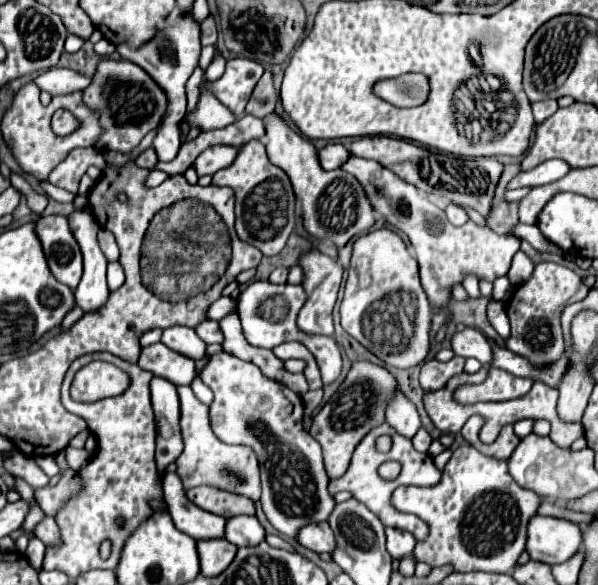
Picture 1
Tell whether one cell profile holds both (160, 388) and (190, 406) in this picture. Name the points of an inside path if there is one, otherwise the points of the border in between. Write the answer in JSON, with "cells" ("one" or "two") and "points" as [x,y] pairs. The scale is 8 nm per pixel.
{"cells":"two","points":[[175,463],[176,457],[179,457],[181,455],[181,452],[184,448],[183,439],[180,433],[179,426],[180,402],[176,387]]}

